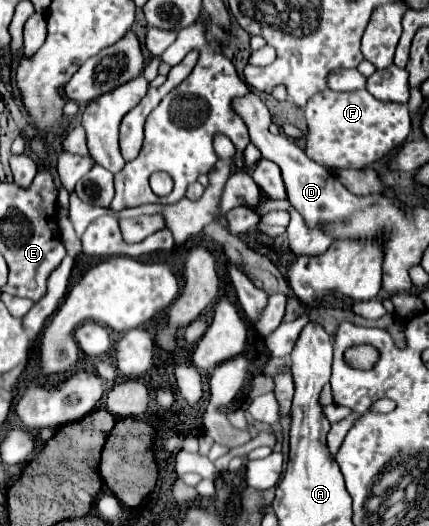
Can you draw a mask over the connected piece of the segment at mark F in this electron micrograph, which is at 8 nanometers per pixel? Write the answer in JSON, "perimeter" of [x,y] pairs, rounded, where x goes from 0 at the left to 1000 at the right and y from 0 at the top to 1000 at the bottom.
{"perimeter":[[[751,171],[732,179],[713,205],[713,278],[709,289],[751,316],[844,323],[932,278],[956,255],[956,213],[946,198],[909,198],[876,190],[858,171],[779,175]]]}

